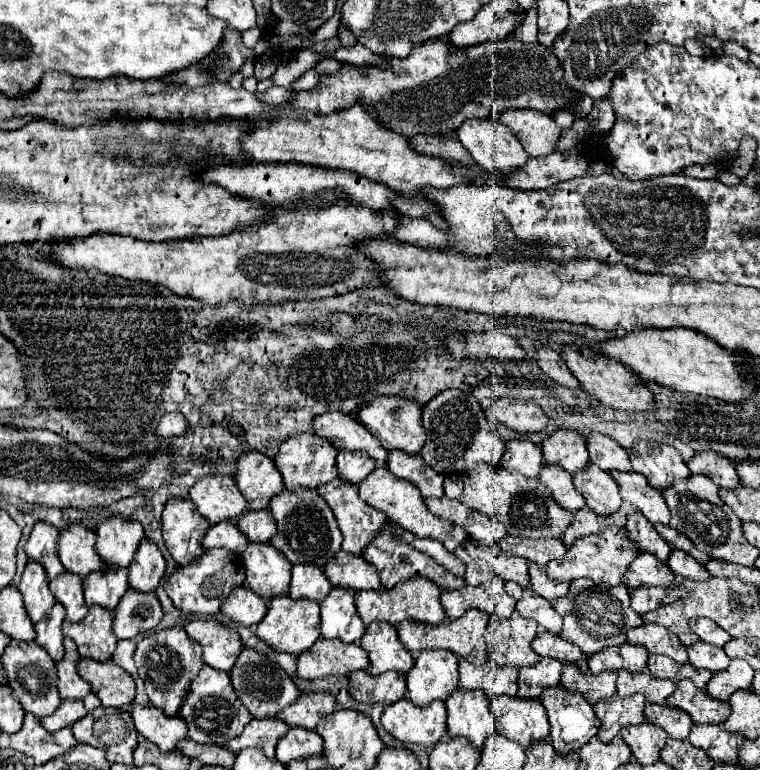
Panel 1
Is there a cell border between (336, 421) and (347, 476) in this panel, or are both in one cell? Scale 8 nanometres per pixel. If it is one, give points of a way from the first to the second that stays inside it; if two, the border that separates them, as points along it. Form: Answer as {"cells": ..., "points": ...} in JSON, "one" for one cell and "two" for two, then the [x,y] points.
{"cells":"two","points":[[339,451],[366,451],[378,464]]}

